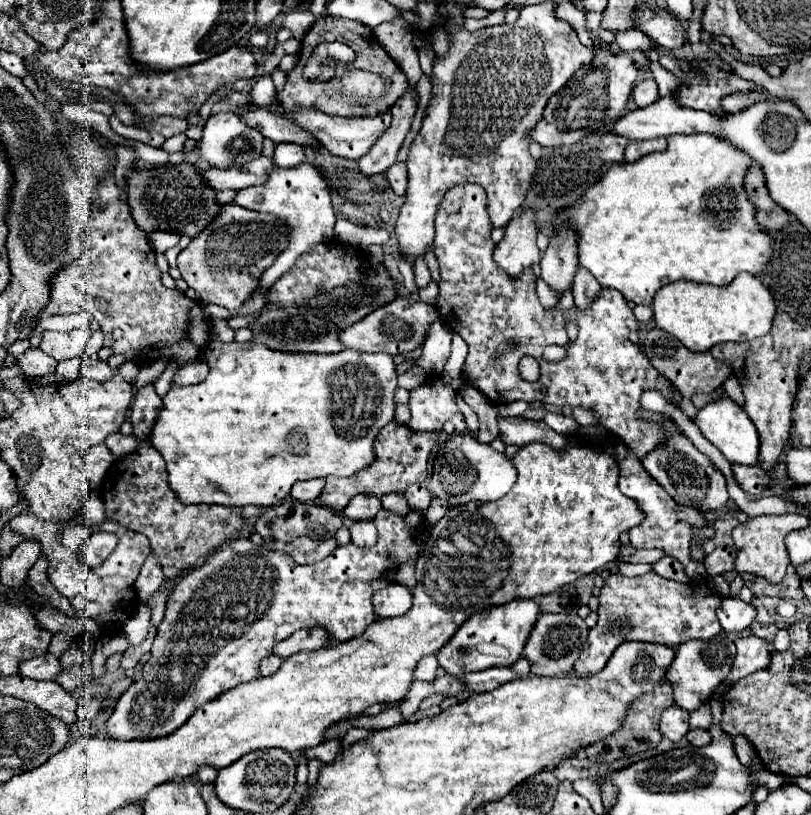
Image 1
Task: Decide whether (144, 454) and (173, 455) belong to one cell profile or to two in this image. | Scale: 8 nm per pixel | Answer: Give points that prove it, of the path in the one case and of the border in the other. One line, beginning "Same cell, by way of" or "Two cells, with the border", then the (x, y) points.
Two cells, with the border (159, 415), (154, 428), (152, 428), (150, 442), (160, 452), (166, 463), (168, 482), (176, 495)

